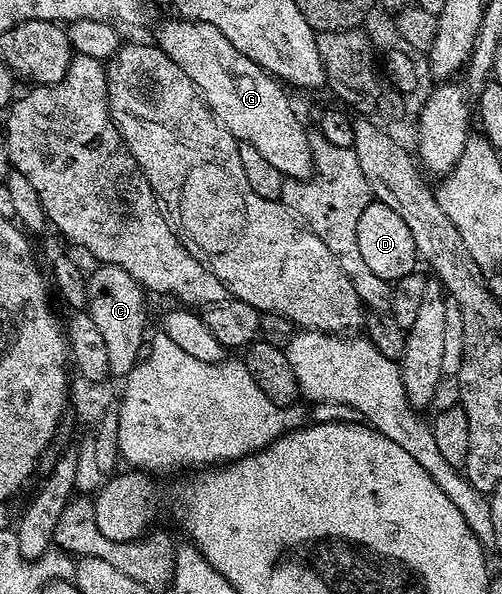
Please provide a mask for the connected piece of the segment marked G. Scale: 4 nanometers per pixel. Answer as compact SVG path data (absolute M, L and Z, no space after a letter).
M173 16L158 28L155 42L187 72L210 112L238 143L251 144L286 178L304 180L313 176L310 131L305 130L300 116L293 111L293 102L285 95L286 87L255 60L243 56L219 27Z

